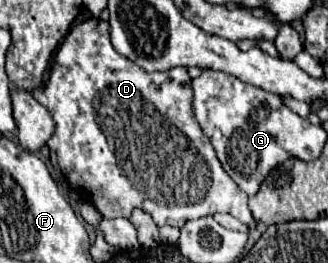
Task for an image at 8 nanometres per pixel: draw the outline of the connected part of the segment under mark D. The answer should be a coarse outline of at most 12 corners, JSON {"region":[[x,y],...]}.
{"region":[[108,21],[66,35],[30,93],[104,217],[224,211],[256,229],[192,111]]}

